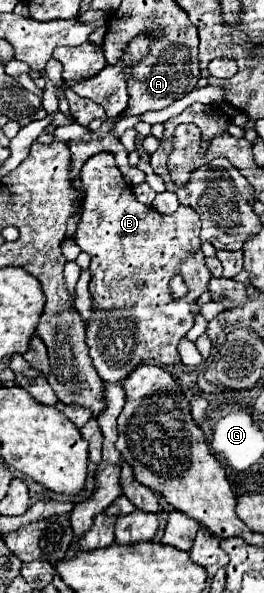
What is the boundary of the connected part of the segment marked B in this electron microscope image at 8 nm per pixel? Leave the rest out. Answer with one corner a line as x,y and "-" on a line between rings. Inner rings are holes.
111,153
93,155
83,165
81,183
87,195
75,243
91,255
89,291
93,309
95,303
103,303
105,307
99,309
103,315
87,321
89,357
99,377
105,383
119,383
145,361
161,365
179,363
177,343
191,329
191,309
197,305
199,295
207,291
211,279
199,247
199,215
183,205
171,215
161,215
153,207
139,203
123,181
-
173,275
181,275
189,287
189,293
177,301
169,293
169,279

